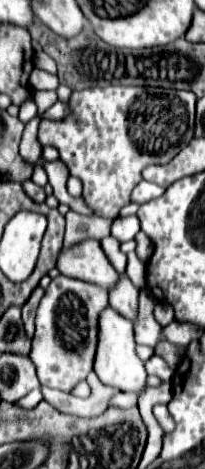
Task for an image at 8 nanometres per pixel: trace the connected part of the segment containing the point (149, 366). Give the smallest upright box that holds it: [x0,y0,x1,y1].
[145,355,173,381]

